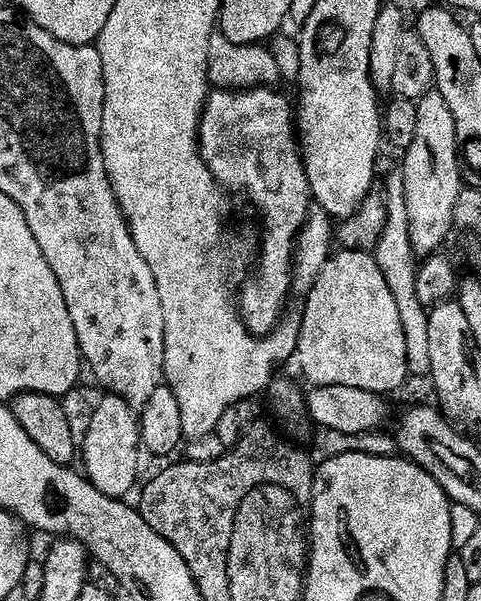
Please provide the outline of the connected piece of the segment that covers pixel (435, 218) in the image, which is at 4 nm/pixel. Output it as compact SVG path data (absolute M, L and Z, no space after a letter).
M430 91L426 97L422 97L417 102L417 110L419 111L419 119L415 130L415 139L411 142L411 147L404 150L405 166L400 166L399 171L403 175L403 191L407 195L407 223L411 233L411 247L418 258L428 259L438 252L440 245L444 246L449 239L449 232L453 229L453 220L455 219L455 211L463 200L463 170L461 167L461 159L457 156L457 136L455 135L455 119L451 119L451 111L447 111L447 103L443 103L443 95L439 95L436 91Z

